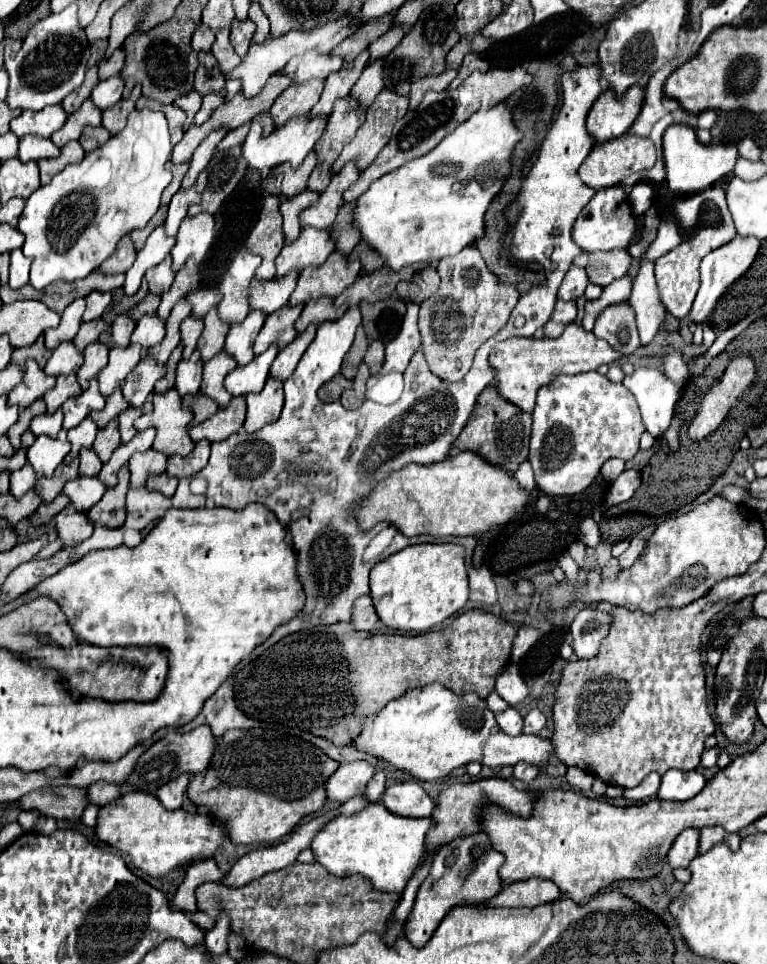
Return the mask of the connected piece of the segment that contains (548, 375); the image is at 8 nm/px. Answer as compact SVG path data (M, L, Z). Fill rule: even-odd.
M571 323L565 327L563 335L557 339L549 337L513 337L495 345L495 355L491 353L491 363L497 369L495 381L499 393L523 411L533 411L537 389L547 385L561 373L585 373L595 371L599 365L609 365L609 361L619 361L623 355L615 353L607 341L595 337L593 331L585 331L581 325Z

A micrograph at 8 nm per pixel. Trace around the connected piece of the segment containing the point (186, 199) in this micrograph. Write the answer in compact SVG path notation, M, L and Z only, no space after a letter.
M191 187L187 191L177 191L169 203L169 211L167 211L167 219L165 219L165 235L167 237L175 237L181 221L185 219L185 215L189 213L189 207L199 205L201 197L199 193Z

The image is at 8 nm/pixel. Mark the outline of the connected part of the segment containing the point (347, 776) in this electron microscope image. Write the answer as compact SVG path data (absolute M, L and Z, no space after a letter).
M353 761L341 765L327 781L327 797L331 801L345 803L355 795L363 795L369 779L375 775L375 767L367 761Z

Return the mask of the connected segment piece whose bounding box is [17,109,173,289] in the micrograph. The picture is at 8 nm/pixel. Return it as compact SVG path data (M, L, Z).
M135 109L121 133L113 135L103 147L87 153L83 161L67 165L47 185L41 185L41 189L27 199L17 227L25 235L23 253L31 259L31 285L35 289L45 289L55 281L71 283L75 279L83 279L107 257L111 257L117 243L125 235L133 233L135 229L143 229L157 213L161 193L171 181L171 171L167 167L171 149L169 127L163 113L151 109Z

